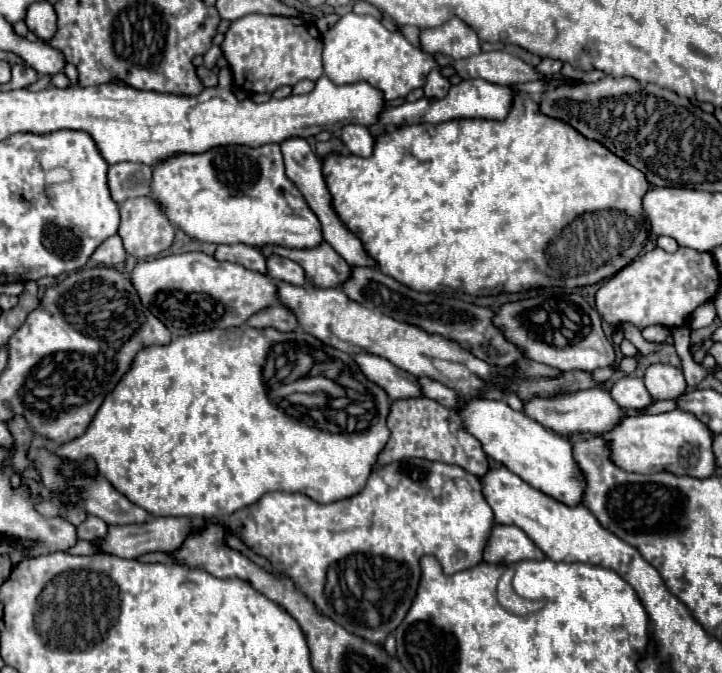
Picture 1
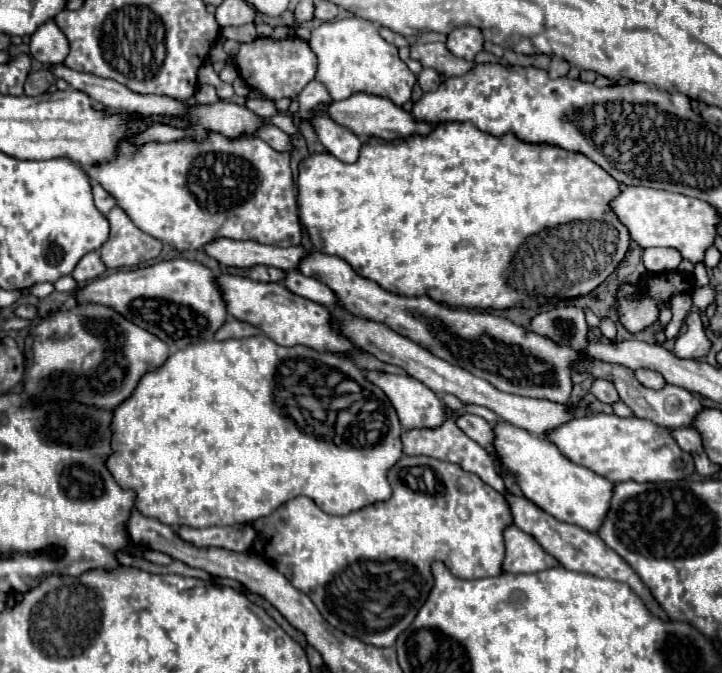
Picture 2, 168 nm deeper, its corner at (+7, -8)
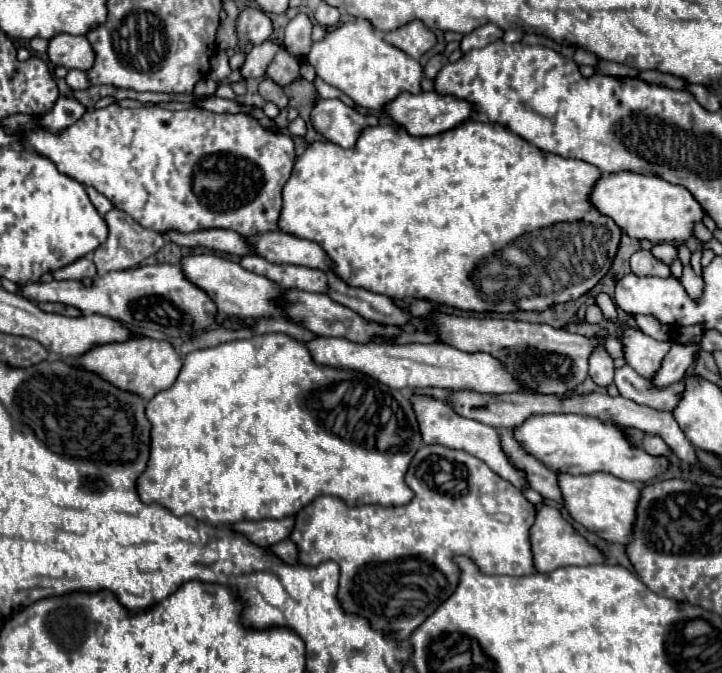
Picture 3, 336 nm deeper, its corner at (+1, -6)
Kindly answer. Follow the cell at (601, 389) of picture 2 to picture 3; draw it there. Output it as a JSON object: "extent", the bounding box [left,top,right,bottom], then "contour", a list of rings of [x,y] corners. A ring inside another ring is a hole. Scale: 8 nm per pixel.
{"extent":[589,346,613,388],"contour":[[[601,346],[589,358],[589,376],[597,386],[603,388],[613,384],[613,360]]]}

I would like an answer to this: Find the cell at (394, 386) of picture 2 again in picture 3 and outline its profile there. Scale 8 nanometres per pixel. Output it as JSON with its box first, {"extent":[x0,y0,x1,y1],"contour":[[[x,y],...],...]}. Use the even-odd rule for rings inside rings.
{"extent":[409,394,527,490],"contour":[[[411,394],[409,400],[411,400],[411,406],[415,410],[419,430],[421,430],[421,438],[423,438],[425,444],[441,444],[441,446],[447,446],[447,448],[465,450],[465,452],[473,454],[475,458],[483,460],[497,476],[511,482],[519,490],[527,488],[527,482],[525,482],[523,474],[507,462],[507,458],[501,450],[501,444],[499,444],[499,434],[497,434],[495,428],[485,426],[483,422],[477,422],[477,420],[471,420],[471,418],[463,418],[453,410],[453,406],[449,406],[443,400],[433,398],[433,396],[427,396],[427,394]]]}

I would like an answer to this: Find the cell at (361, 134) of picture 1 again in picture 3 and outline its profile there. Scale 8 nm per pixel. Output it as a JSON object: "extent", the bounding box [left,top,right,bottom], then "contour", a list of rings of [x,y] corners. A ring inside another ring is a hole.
{"extent":[311,100,379,148],"contour":[[[319,100],[311,112],[313,128],[329,142],[341,148],[353,148],[359,134],[371,124],[379,124],[375,114],[363,116],[341,100]]]}

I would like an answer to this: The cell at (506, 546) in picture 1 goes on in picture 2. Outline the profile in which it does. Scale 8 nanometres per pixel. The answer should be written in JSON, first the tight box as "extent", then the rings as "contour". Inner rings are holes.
{"extent":[503,526,559,574],"contour":[[[509,526],[505,530],[505,546],[507,546],[507,556],[503,562],[505,572],[531,574],[559,566],[559,562],[551,554],[547,554],[531,534],[519,530],[517,526]]]}

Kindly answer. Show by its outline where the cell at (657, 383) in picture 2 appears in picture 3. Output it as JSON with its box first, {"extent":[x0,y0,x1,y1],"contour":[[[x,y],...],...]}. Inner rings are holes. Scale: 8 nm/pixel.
{"extent":[621,328,673,380],"contour":[[[627,328],[621,334],[621,340],[625,346],[627,364],[647,380],[653,380],[657,376],[661,362],[673,344],[671,340],[657,342],[651,336],[643,334],[641,330],[631,330],[631,328]]]}

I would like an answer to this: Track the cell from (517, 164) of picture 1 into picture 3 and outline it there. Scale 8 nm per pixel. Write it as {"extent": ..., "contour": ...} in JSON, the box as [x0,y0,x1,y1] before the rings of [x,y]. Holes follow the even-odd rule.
{"extent":[279,118,621,312],"contour":[[[471,118],[471,120],[465,120],[463,124],[447,130],[447,132],[441,132],[437,136],[425,136],[425,138],[409,136],[403,128],[393,126],[393,124],[379,124],[379,126],[365,128],[363,134],[359,136],[357,144],[349,150],[343,150],[341,146],[337,146],[333,142],[313,142],[307,146],[303,156],[297,158],[297,162],[293,166],[293,174],[283,188],[283,212],[281,212],[279,228],[283,232],[297,236],[297,238],[317,242],[329,254],[329,258],[333,258],[333,262],[337,266],[337,276],[343,282],[347,282],[349,286],[359,286],[359,288],[365,288],[365,290],[371,290],[371,292],[377,292],[377,294],[383,294],[389,298],[401,298],[401,300],[425,298],[425,300],[431,300],[437,304],[453,306],[459,310],[473,310],[473,312],[545,310],[545,308],[559,304],[559,302],[577,300],[579,296],[589,292],[609,272],[611,262],[619,250],[621,228],[609,216],[599,214],[599,210],[591,204],[591,192],[593,192],[599,178],[601,178],[601,170],[597,166],[587,164],[583,160],[569,160],[569,158],[541,152],[535,146],[527,144],[523,138],[515,136],[505,126],[491,124],[491,122],[481,122],[481,120]],[[509,242],[511,242],[511,246],[517,244],[517,248],[523,252],[523,256],[515,262],[507,260],[501,254],[503,252],[501,248],[505,248]]]}

